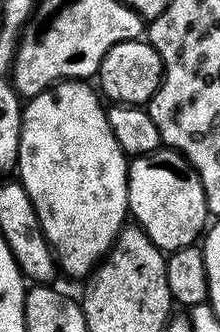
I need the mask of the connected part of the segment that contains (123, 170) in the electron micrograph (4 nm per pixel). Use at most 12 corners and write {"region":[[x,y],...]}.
{"region":[[87,81],[22,108],[17,179],[55,262],[90,276],[128,222]]}

